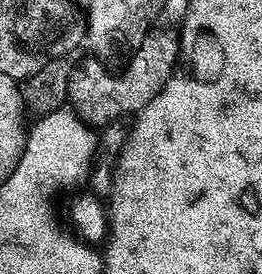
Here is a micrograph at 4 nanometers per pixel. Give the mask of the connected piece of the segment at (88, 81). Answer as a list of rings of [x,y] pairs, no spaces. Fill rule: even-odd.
[[[151,26],[141,43],[133,48],[129,56],[130,64],[119,75],[113,75],[105,62],[90,57],[83,67],[75,66],[70,72],[68,93],[66,98],[74,114],[80,116],[85,123],[110,123],[121,115],[127,117],[142,111],[152,97],[162,88],[163,83],[174,70],[178,59],[179,28]]]

